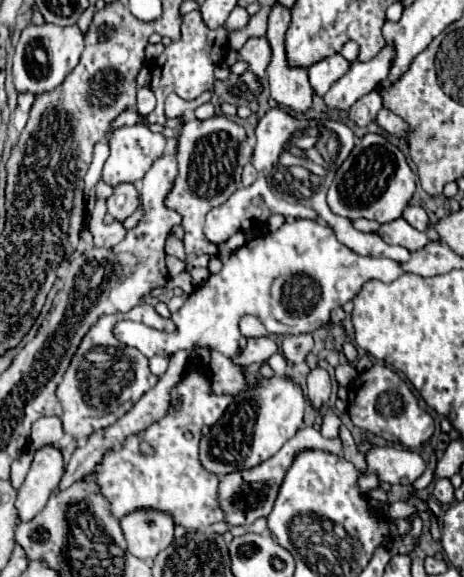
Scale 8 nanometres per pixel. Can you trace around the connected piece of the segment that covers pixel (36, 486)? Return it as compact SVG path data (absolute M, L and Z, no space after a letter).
M44 447L36 451L32 467L18 489L16 511L18 521L34 519L46 505L52 491L56 491L60 479L64 475L62 453L54 447Z

